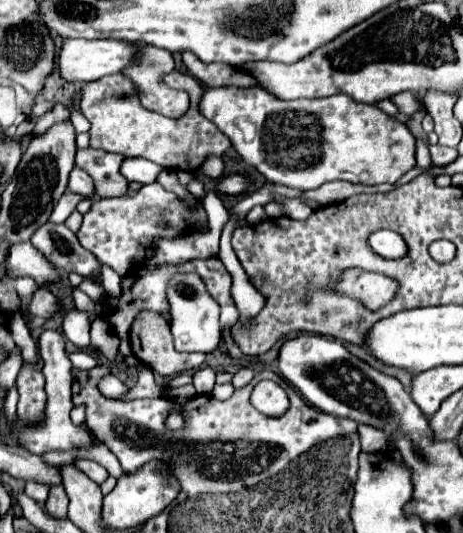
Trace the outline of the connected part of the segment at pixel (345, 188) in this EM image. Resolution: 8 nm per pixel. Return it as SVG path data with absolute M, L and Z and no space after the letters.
M335 181L335 183L327 183L315 191L309 191L305 197L311 197L315 201L319 201L321 205L329 205L335 201L345 201L355 193L388 193L395 189L395 185L355 185L355 183L347 183L347 181Z

